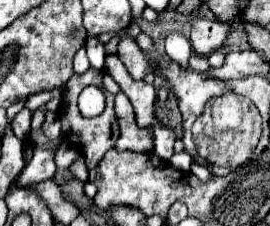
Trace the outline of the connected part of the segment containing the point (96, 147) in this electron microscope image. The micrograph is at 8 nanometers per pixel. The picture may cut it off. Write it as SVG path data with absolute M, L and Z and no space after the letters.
M88 70L86 74L74 74L70 78L70 82L64 86L64 92L62 92L62 108L60 110L60 122L62 122L62 132L64 132L64 138L68 142L72 142L78 150L84 152L84 158L86 158L86 166L88 170L96 168L98 160L104 158L104 154L114 148L116 140L118 140L118 124L116 124L116 114L114 114L114 94L110 94L106 88L104 88L104 94L106 94L106 110L96 116L96 118L84 118L76 106L78 102L78 96L80 92L84 90L84 86L88 84L96 84L96 70Z

